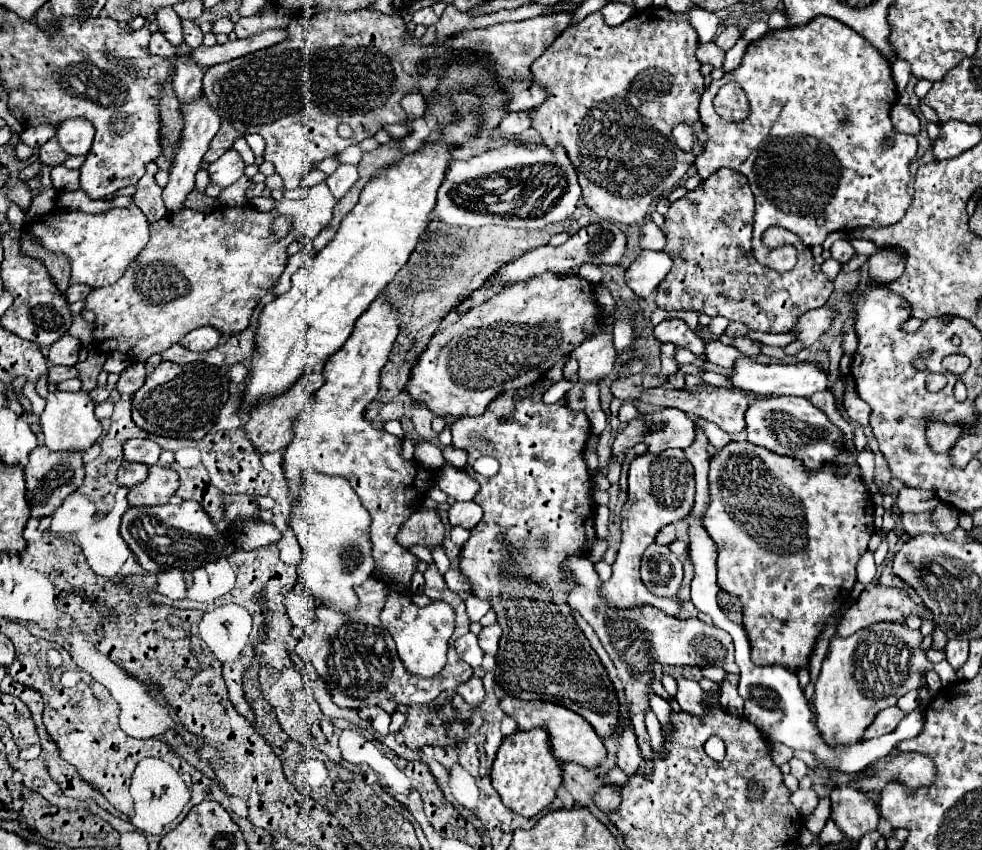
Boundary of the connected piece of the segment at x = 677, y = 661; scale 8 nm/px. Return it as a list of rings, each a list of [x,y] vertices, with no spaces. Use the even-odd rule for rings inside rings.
[[[572,556],[568,562],[564,562],[564,574],[576,582],[576,586],[568,592],[568,606],[576,610],[598,634],[604,650],[608,652],[610,660],[614,662],[614,668],[618,672],[620,682],[624,684],[624,696],[626,704],[630,708],[630,720],[637,736],[640,752],[644,758],[644,770],[652,772],[652,746],[644,723],[644,712],[648,710],[648,690],[652,674],[652,662],[658,660],[660,664],[668,666],[708,666],[716,664],[724,668],[728,674],[736,674],[738,666],[734,664],[734,646],[728,632],[718,630],[714,626],[704,624],[698,618],[678,620],[674,616],[668,616],[652,606],[632,608],[632,610],[612,610],[604,604],[600,598],[600,578],[592,568],[592,562],[586,556]],[[698,640],[706,640],[708,646],[718,650],[718,658],[710,658],[710,654],[702,654],[700,650],[694,650],[694,644]]]

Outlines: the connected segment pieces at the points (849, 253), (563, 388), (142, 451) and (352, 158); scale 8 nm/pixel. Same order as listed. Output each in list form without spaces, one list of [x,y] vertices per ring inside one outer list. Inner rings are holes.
[[[836,240],[830,248],[830,254],[834,260],[838,260],[840,264],[846,264],[852,256],[854,256],[854,248],[850,246],[848,240]]]
[[[562,378],[560,382],[556,382],[546,394],[544,394],[544,402],[558,402],[570,388],[574,386],[574,382],[572,380],[566,380],[566,378]]]
[[[144,438],[144,440],[128,440],[124,444],[124,460],[130,460],[130,462],[142,462],[142,464],[158,464],[158,458],[160,458],[160,452],[162,448]]]
[[[348,146],[348,148],[338,156],[338,160],[340,160],[340,162],[346,162],[346,164],[354,164],[354,166],[356,166],[356,164],[360,162],[362,154],[364,154],[364,152],[362,152],[358,146]]]

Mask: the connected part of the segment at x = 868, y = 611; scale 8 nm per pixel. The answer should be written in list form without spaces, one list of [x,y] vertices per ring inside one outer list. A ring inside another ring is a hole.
[[[870,584],[838,622],[836,636],[850,636],[876,622],[904,622],[904,616],[908,614],[918,614],[922,618],[932,616],[924,606],[914,604],[902,590]]]

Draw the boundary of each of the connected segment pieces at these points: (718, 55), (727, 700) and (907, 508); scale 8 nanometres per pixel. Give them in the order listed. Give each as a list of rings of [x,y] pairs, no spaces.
[[[706,42],[706,44],[700,44],[700,46],[698,46],[696,56],[698,56],[698,60],[700,60],[702,64],[712,64],[714,68],[722,68],[726,52],[720,50],[718,46],[712,46],[712,42]]]
[[[724,678],[720,682],[720,704],[732,716],[742,716],[742,712],[744,712],[744,702],[738,696],[738,688],[728,678]]]
[[[902,488],[896,500],[900,512],[932,512],[938,504],[938,498],[928,490]]]

